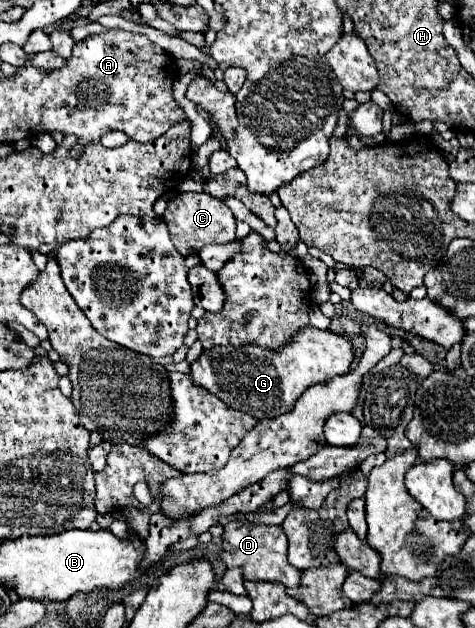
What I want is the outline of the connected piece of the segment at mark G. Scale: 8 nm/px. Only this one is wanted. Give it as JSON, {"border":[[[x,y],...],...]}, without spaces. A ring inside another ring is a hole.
{"border":[[[309,326],[299,330],[299,334],[279,350],[261,346],[217,346],[215,350],[205,350],[199,360],[191,364],[191,378],[197,386],[207,388],[235,410],[265,420],[293,410],[295,402],[309,386],[325,384],[333,376],[347,374],[353,356],[349,338]]]}

